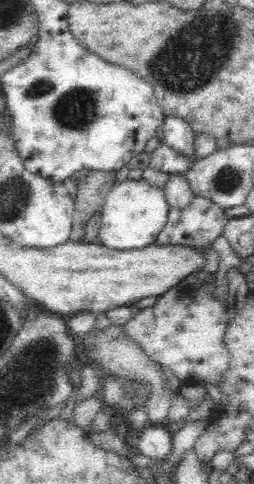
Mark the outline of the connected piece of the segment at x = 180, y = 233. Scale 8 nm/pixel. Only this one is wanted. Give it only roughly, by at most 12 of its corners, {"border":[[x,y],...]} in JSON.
{"border":[[194,195],[169,206],[156,243],[208,247],[227,220],[220,205]]}

